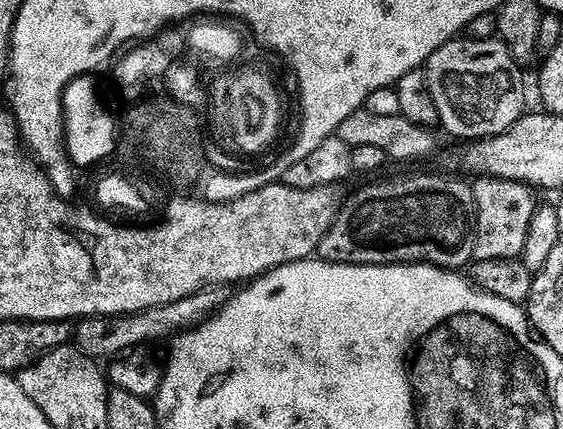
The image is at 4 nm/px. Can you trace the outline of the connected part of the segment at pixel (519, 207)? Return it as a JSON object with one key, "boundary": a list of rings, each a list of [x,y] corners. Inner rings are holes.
{"boundary":[[[490,175],[473,180],[470,183],[476,206],[473,256],[477,259],[517,258],[526,241],[526,229],[530,229],[530,217],[538,206],[537,200],[532,200],[533,188],[513,179],[494,179]]]}

